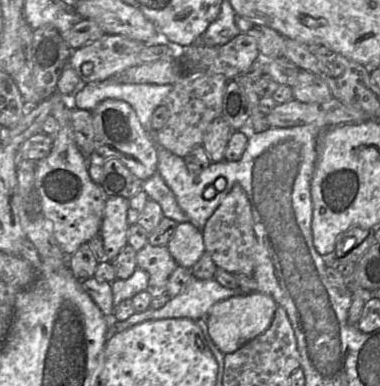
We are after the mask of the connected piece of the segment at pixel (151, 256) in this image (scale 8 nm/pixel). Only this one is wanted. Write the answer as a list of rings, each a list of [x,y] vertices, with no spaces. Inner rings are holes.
[[[147,243],[136,254],[137,268],[145,270],[148,275],[147,292],[153,297],[159,297],[166,293],[168,278],[178,266],[170,254],[167,246],[153,246]]]

